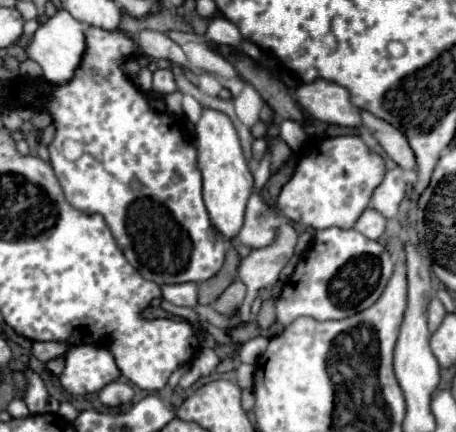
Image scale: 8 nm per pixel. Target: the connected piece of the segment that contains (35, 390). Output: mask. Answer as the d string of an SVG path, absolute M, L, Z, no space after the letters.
M26 369L24 375L28 381L28 391L26 391L24 401L32 415L40 415L46 411L46 385L44 385L42 377L32 369Z

